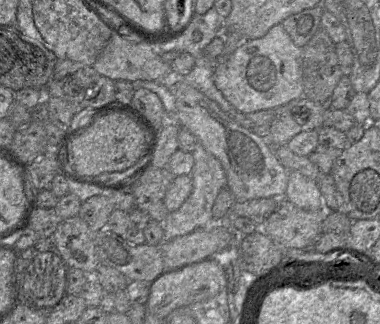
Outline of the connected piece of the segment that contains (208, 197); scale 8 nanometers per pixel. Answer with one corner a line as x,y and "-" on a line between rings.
197,142
192,154
194,166
189,174
193,184
192,192
183,204
177,210
169,212
162,222
164,241
170,241
204,227
218,225
212,216
212,207
220,190
227,186
225,170
220,161
207,152
199,142

